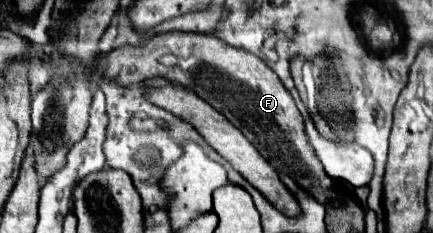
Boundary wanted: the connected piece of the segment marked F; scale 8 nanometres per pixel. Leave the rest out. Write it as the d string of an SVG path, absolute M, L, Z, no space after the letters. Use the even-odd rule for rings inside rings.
M183 31L159 33L149 37L141 47L123 45L101 57L107 61L103 79L119 81L119 85L143 83L147 79L163 77L171 83L193 89L201 99L213 105L237 129L243 131L251 145L267 159L267 163L279 173L283 183L293 193L303 191L325 207L339 207L345 201L345 191L341 189L339 181L329 177L317 159L315 149L305 135L303 115L299 113L293 97L263 59L247 53L245 49L231 47L213 35ZM167 55L173 55L177 63L165 65L163 57Z

